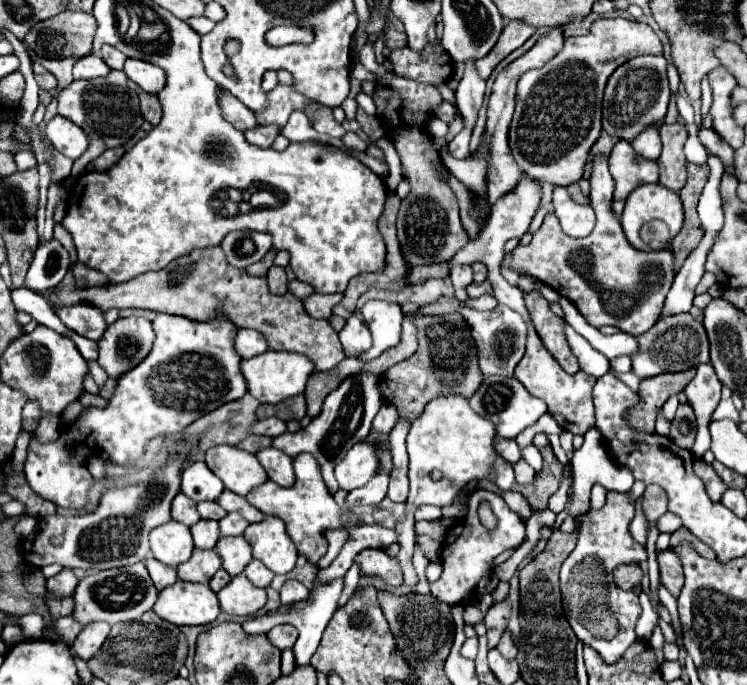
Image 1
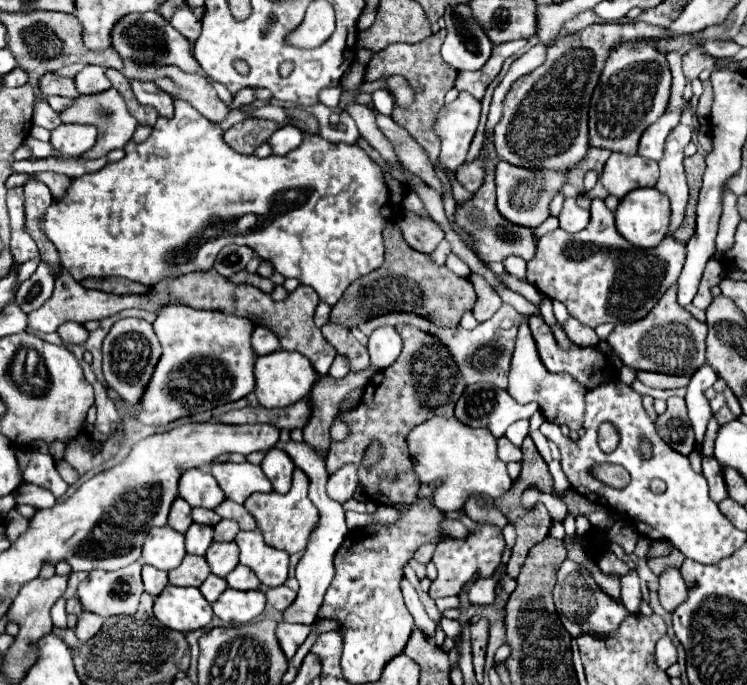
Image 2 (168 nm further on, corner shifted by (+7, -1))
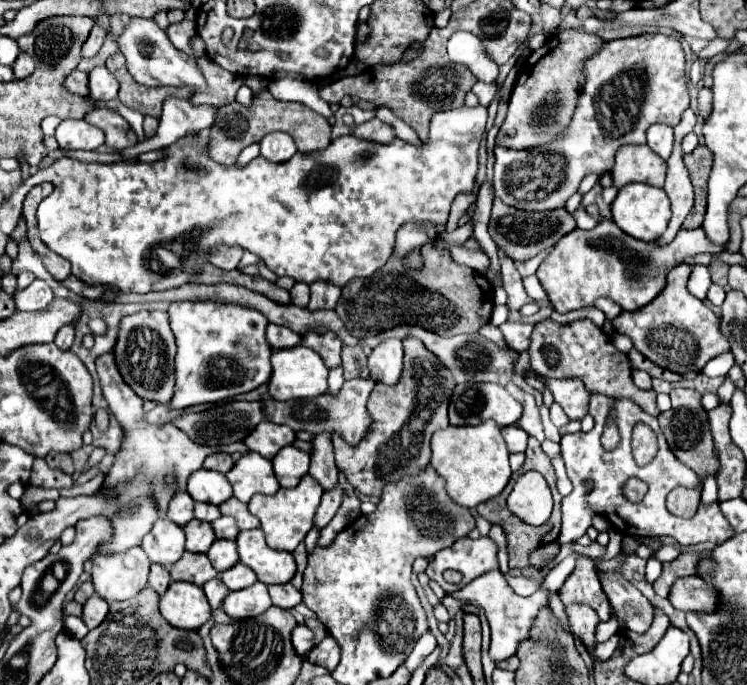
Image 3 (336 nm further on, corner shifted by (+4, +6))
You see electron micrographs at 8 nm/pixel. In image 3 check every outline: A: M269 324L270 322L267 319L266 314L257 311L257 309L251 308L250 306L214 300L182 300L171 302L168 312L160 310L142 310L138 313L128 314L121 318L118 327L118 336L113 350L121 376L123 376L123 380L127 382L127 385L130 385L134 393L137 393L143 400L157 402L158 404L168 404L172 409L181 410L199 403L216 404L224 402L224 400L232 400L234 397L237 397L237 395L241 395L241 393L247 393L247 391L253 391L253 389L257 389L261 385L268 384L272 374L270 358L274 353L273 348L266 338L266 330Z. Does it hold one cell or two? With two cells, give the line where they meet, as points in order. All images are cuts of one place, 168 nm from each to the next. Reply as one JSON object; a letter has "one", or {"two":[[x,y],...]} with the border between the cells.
{"A":{"two":[[168,312],[169,325],[176,346],[174,356],[174,393],[168,403]]}}

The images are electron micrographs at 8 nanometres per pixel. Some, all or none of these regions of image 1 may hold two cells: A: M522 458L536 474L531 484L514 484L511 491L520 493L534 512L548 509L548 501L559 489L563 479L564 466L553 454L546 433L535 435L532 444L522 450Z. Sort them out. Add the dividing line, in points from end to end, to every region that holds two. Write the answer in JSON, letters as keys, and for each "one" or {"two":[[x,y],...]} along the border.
{"A":{"two":[[531,444],[542,456],[542,466],[537,472]]}}

